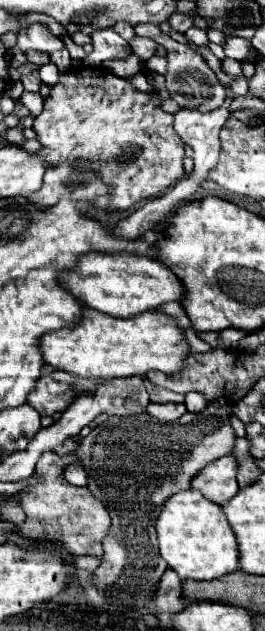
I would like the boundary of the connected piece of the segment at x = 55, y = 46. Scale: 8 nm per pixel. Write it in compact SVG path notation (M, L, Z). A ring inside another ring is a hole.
M33 24L25 30L21 30L17 34L17 48L21 52L29 52L29 50L37 50L37 52L55 52L55 50L61 50L63 48L63 42L45 26L41 24ZM39 26L39 28L35 28Z

